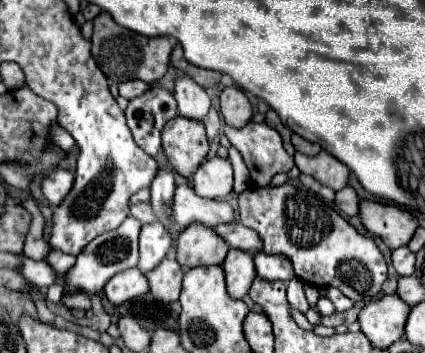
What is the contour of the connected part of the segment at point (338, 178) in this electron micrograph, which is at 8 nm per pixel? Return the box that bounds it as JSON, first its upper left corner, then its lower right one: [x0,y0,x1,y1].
[294,151,350,191]

